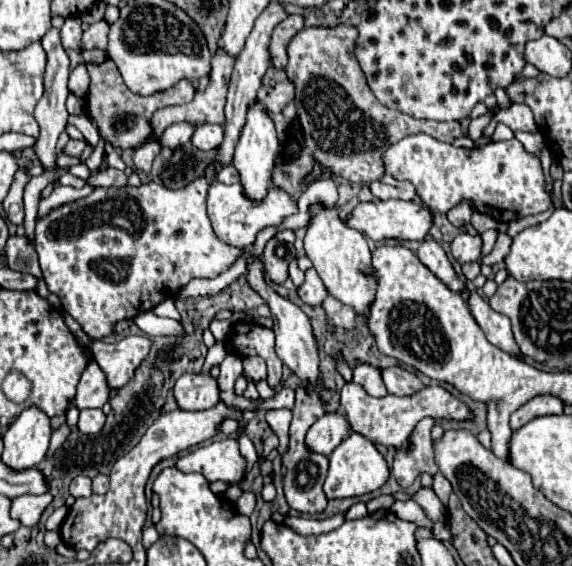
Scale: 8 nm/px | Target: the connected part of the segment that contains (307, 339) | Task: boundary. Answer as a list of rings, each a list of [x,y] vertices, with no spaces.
[[[251,255],[247,259],[247,281],[267,301],[267,305],[271,309],[271,319],[275,323],[273,331],[275,331],[275,337],[277,337],[275,351],[277,351],[279,359],[297,377],[301,377],[301,381],[309,381],[311,385],[315,385],[317,379],[319,379],[319,353],[317,353],[317,343],[315,343],[315,337],[313,337],[313,331],[311,331],[309,317],[297,305],[293,305],[289,299],[277,295],[269,287],[269,283],[265,281],[265,277],[267,277],[267,273],[265,273],[265,261],[263,261],[263,257],[261,255]]]

